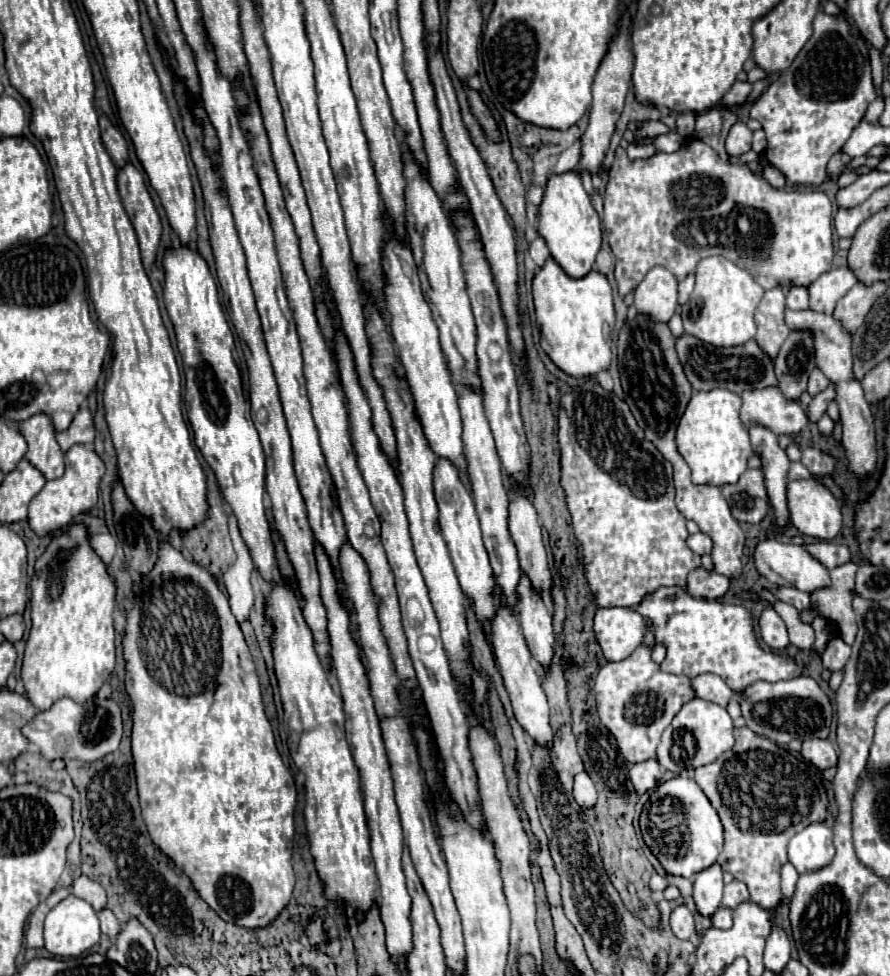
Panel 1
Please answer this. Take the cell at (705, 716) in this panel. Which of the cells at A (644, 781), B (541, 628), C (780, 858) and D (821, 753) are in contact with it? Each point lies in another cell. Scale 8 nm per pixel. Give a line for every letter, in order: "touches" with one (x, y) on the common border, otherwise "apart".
A: touches (660, 765)
B: apart
C: touches (720, 755)
D: apart

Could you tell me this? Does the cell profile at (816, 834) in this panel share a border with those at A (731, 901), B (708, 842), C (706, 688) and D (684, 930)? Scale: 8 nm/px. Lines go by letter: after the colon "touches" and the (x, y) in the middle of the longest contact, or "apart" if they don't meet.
A: apart
B: apart
C: apart
D: apart

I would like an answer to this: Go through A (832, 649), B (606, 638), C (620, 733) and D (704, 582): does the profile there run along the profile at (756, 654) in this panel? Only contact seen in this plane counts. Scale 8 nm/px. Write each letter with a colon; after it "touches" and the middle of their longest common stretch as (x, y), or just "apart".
A: apart
B: touches (642, 615)
C: touches (674, 673)
D: touches (702, 597)

